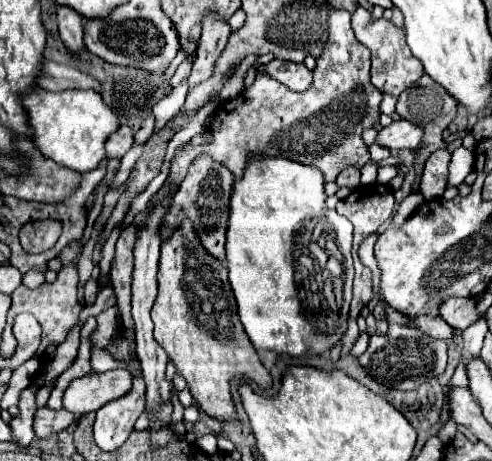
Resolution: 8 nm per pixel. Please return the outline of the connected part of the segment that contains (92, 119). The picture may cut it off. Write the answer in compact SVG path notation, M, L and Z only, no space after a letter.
M42 88L22 94L22 106L28 116L34 146L50 160L72 168L76 172L90 172L106 158L104 142L118 130L118 116L102 102L102 96L94 90L66 90L46 92Z

